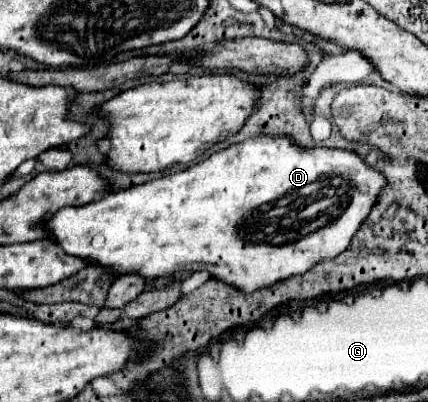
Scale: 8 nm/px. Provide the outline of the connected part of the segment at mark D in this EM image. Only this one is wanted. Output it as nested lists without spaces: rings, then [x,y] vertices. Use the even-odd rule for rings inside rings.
[[[254,137],[254,139],[246,139],[242,143],[230,145],[224,151],[212,153],[210,157],[202,159],[200,163],[160,177],[160,179],[152,179],[146,181],[142,185],[134,185],[116,193],[106,193],[102,199],[80,205],[80,207],[62,207],[58,213],[50,215],[48,221],[44,223],[44,231],[48,233],[48,239],[52,239],[64,253],[72,255],[72,257],[80,257],[84,261],[88,261],[90,265],[98,265],[104,269],[104,273],[112,273],[114,277],[126,275],[126,273],[136,273],[142,275],[144,279],[158,279],[164,275],[174,275],[178,271],[202,271],[206,269],[210,273],[212,279],[218,279],[222,283],[228,283],[244,293],[252,293],[256,289],[268,287],[276,281],[288,279],[292,275],[302,275],[308,269],[314,267],[314,263],[322,261],[322,259],[332,259],[338,253],[342,253],[354,233],[358,231],[360,223],[368,217],[372,203],[376,203],[376,195],[380,193],[380,187],[386,183],[384,175],[380,175],[372,165],[368,165],[364,159],[360,159],[356,153],[352,151],[344,151],[344,149],[326,149],[326,147],[318,147],[318,149],[302,149],[298,145],[294,145],[294,141],[290,137]]]

